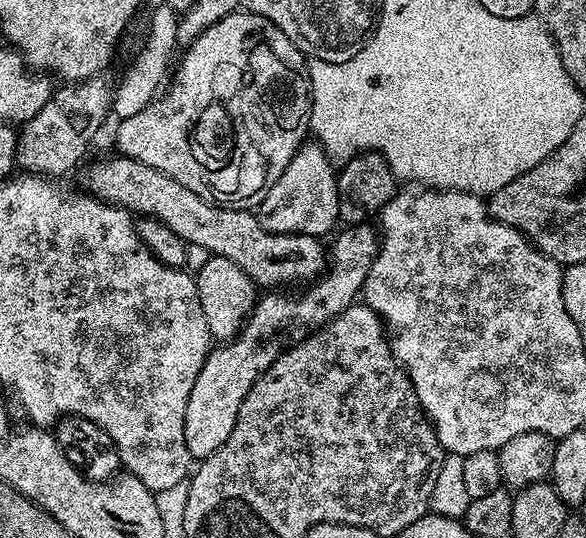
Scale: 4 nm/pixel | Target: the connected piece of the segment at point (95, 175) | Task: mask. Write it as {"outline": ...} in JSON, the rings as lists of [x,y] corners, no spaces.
{"outline":[[[114,157],[103,158],[88,168],[87,175],[83,178],[84,184],[87,185],[84,186],[86,193],[100,198],[102,202],[107,202],[110,206],[121,206],[132,215],[150,216],[163,222],[187,246],[200,246],[207,250],[208,255],[225,256],[227,260],[233,260],[233,264],[237,264],[243,272],[253,279],[256,287],[291,288],[294,282],[311,284],[324,273],[329,262],[329,254],[325,246],[319,243],[322,241],[316,235],[274,234],[259,223],[258,213],[251,210],[234,210],[228,206],[219,206],[215,202],[197,196],[197,192],[185,188],[185,184],[170,178],[160,167],[141,164],[141,160],[133,160],[132,158]]]}

